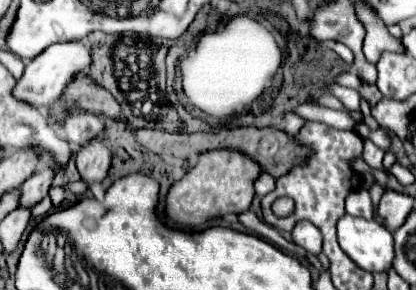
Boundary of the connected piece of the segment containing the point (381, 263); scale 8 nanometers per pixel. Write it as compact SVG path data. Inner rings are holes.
M344 215L336 227L340 247L358 267L370 273L382 273L392 267L394 239L380 223Z

